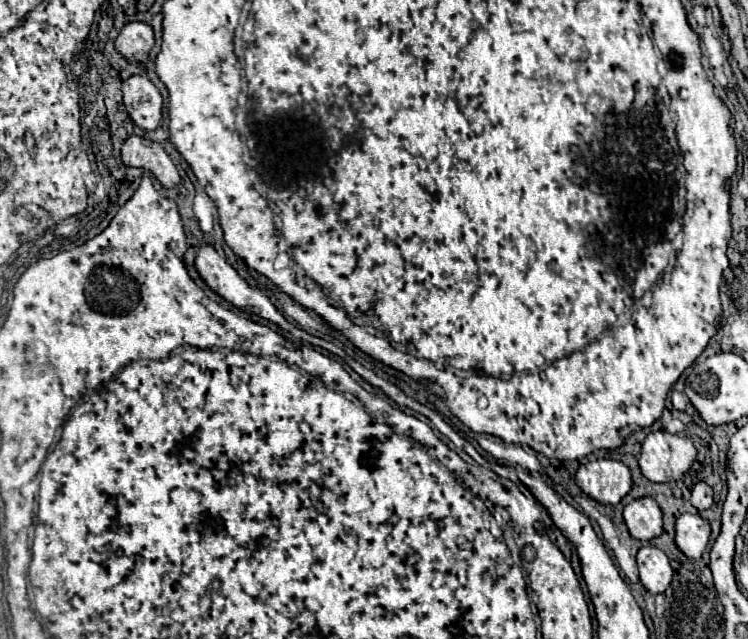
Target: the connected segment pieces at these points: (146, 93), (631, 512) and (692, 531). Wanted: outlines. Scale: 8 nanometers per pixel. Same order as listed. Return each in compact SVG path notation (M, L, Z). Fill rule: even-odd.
M131 76L123 82L123 104L135 122L143 130L155 130L161 122L163 98L147 76Z
M639 498L623 510L629 534L637 540L651 540L663 534L663 514L653 498Z
M681 514L675 522L675 544L691 560L701 560L709 534L709 522L699 514Z

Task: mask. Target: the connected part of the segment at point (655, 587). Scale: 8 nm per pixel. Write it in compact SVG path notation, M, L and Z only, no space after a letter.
M645 546L637 552L637 566L639 566L639 578L641 584L651 594L663 594L665 588L671 584L673 570L669 566L669 560L665 552L661 552L655 546Z

